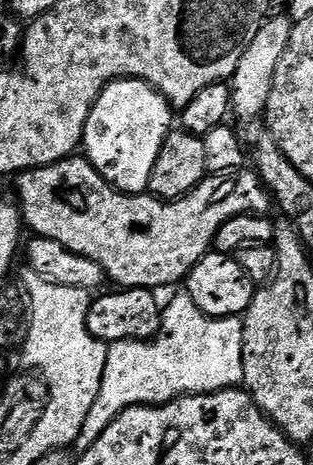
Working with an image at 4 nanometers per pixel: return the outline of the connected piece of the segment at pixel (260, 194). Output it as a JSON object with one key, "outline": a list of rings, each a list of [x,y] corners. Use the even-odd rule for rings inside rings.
{"outline":[[[68,158],[58,164],[44,168],[32,168],[18,177],[23,219],[35,236],[44,236],[53,242],[61,242],[73,254],[85,254],[103,268],[108,277],[116,280],[120,289],[150,288],[160,290],[166,284],[182,281],[197,266],[202,256],[212,251],[215,236],[229,222],[238,216],[270,213],[273,196],[259,173],[254,170],[240,170],[226,174],[209,174],[189,194],[178,200],[160,200],[154,194],[128,194],[112,188],[90,163],[74,164]]]}

